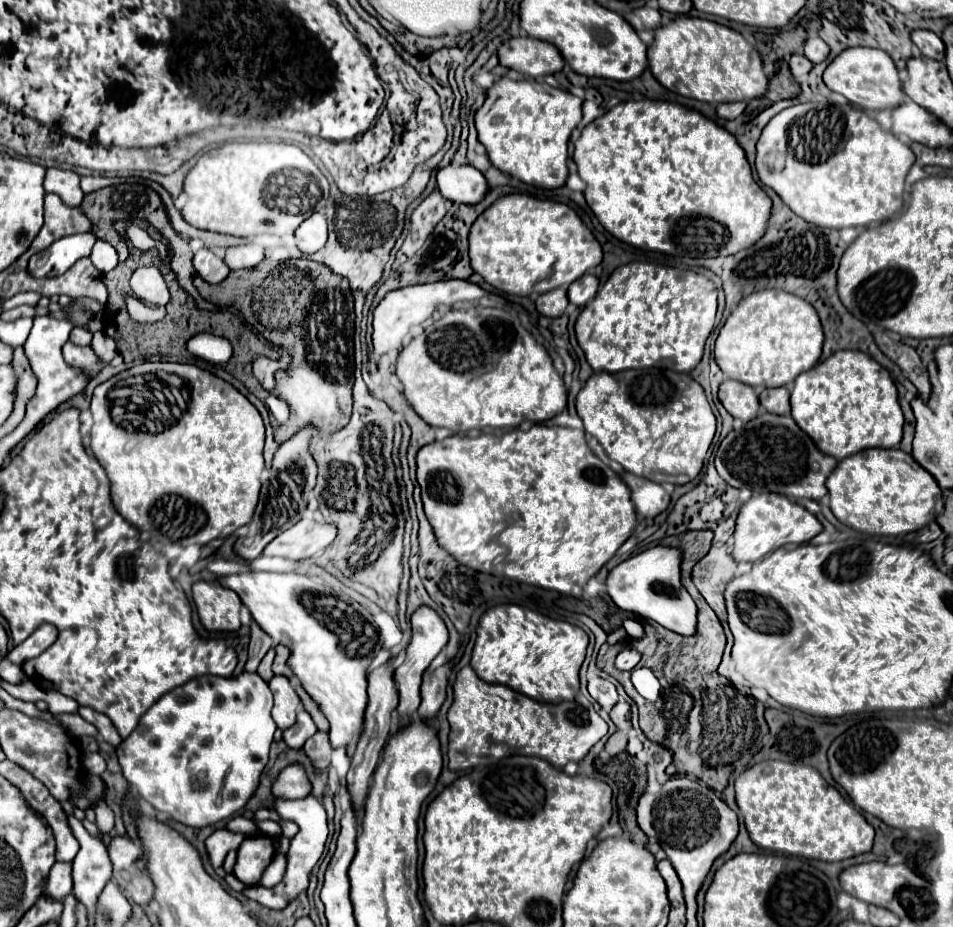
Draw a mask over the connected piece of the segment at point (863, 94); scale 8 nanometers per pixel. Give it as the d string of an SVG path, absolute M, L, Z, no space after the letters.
M856 46L838 54L824 72L824 84L842 96L846 96L852 104L860 106L862 110L892 110L904 102L904 90L898 78L898 68L890 54L884 50Z

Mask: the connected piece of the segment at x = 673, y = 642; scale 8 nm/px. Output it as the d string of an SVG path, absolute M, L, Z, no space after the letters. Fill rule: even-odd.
M696 590L692 594L698 602L698 632L696 636L684 638L678 636L660 624L648 620L646 636L642 640L624 640L614 646L602 644L598 652L598 668L616 678L626 694L638 704L640 710L640 728L644 734L658 744L668 746L674 752L674 760L668 766L668 774L694 774L706 782L712 790L724 790L728 778L734 772L734 762L742 758L742 766L748 764L754 752L760 750L762 738L768 734L768 724L764 720L764 704L750 694L738 692L730 682L720 682L722 676L716 672L724 654L726 636L724 628L714 614L714 610L704 602L704 596ZM628 648L640 650L640 666L654 670L656 678L662 684L662 698L658 702L648 702L640 698L634 690L630 676L624 676L614 666L614 660L620 650Z

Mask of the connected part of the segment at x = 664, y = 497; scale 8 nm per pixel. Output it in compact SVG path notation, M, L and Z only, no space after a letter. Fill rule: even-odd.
M622 472L622 478L626 480L628 488L632 490L632 500L636 504L638 514L654 518L668 508L670 494L664 490L664 486L650 482L646 478L634 476L634 474L624 474L624 472Z

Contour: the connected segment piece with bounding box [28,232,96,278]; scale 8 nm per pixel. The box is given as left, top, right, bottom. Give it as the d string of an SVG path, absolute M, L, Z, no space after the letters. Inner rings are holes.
M92 232L86 234L74 234L74 236L66 236L62 240L56 240L48 250L46 250L46 262L42 266L38 266L38 260L42 258L42 254L36 254L30 258L28 270L34 278L44 278L44 276L60 276L64 274L76 260L90 256L92 246L94 246L96 238Z

